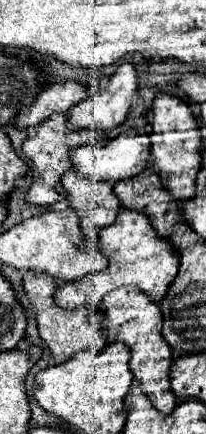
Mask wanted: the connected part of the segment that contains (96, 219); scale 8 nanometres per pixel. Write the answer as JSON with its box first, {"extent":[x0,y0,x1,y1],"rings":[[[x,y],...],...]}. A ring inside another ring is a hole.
{"extent":[63,170,121,228],"rings":[[[75,170],[63,174],[63,186],[71,206],[81,214],[83,228],[105,228],[117,218],[121,204],[113,192],[113,184],[89,180],[79,176]]]}

